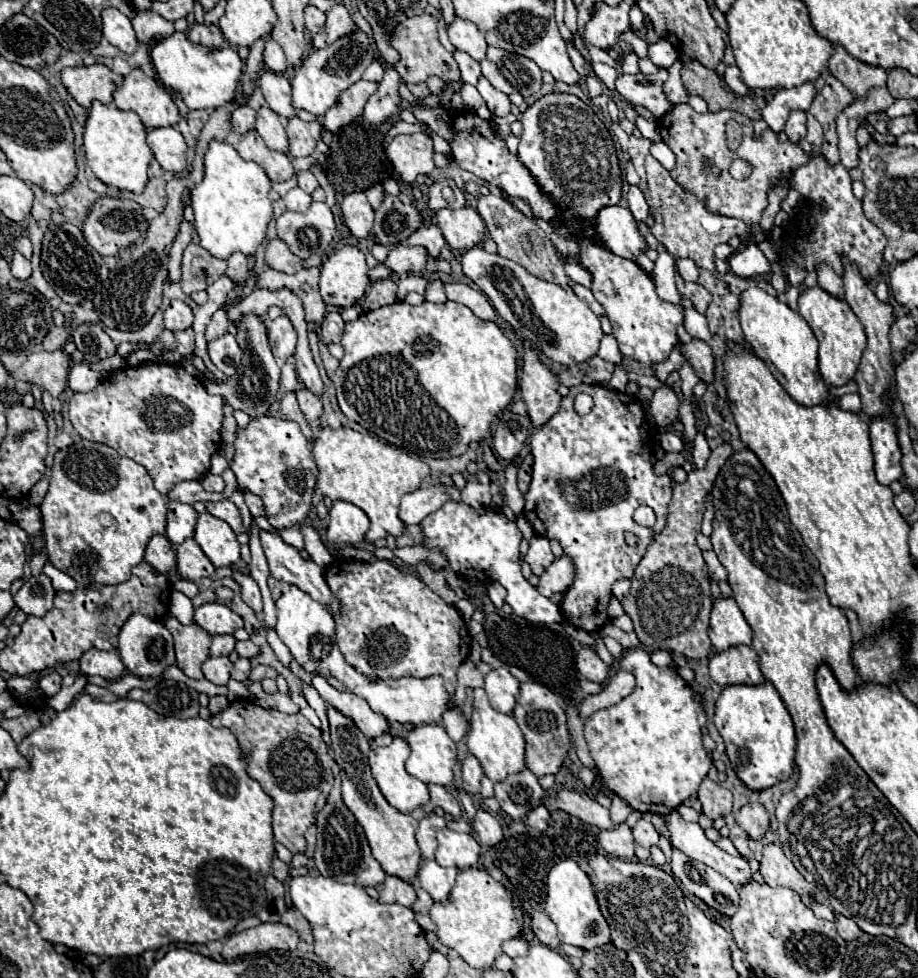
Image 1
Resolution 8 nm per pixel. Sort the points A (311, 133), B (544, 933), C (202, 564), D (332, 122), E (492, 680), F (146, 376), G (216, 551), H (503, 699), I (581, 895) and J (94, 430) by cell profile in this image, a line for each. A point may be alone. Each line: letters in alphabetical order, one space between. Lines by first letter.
A
B
C
D
E H
F J
G
I

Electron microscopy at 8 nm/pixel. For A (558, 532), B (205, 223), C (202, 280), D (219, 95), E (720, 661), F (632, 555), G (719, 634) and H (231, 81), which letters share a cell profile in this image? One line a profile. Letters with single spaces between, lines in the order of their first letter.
A F
B
C
D H
E
G

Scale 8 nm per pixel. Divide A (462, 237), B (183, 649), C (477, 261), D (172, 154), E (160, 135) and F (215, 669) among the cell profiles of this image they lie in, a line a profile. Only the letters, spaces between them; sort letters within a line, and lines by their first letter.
A
B
C
D E
F

